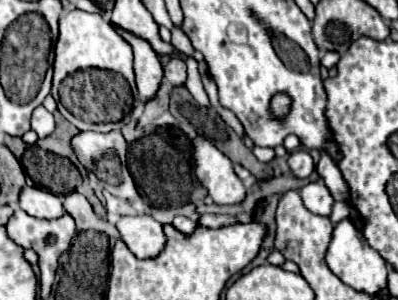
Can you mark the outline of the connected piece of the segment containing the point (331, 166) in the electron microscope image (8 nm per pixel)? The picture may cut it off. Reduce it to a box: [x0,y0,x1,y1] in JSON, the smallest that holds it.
[317,149,347,201]

